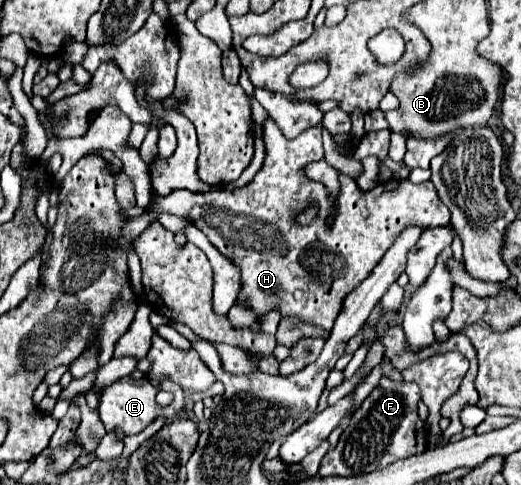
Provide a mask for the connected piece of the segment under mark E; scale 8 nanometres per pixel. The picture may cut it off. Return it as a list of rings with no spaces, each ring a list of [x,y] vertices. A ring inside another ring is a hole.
[[[130,376],[116,380],[114,384],[110,384],[100,398],[100,420],[106,426],[106,432],[112,432],[116,428],[124,430],[126,434],[140,434],[156,416],[164,416],[166,420],[172,420],[184,406],[184,392],[176,382],[162,382],[158,388],[152,386],[148,380],[134,380]],[[158,390],[166,390],[174,394],[174,402],[170,406],[156,406],[156,392]]]

